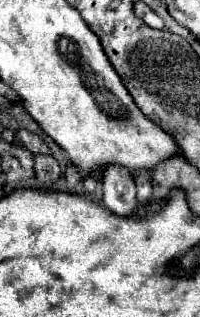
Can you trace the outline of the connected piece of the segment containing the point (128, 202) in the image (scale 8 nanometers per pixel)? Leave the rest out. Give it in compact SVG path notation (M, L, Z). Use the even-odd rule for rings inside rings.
M106 168L104 170L104 206L120 218L128 218L138 210L136 184L126 168Z

